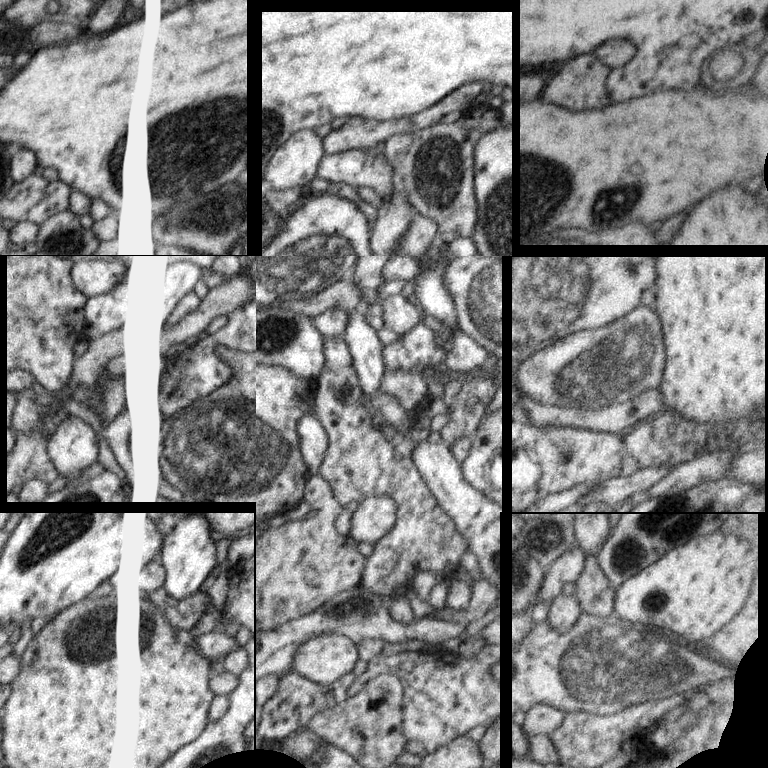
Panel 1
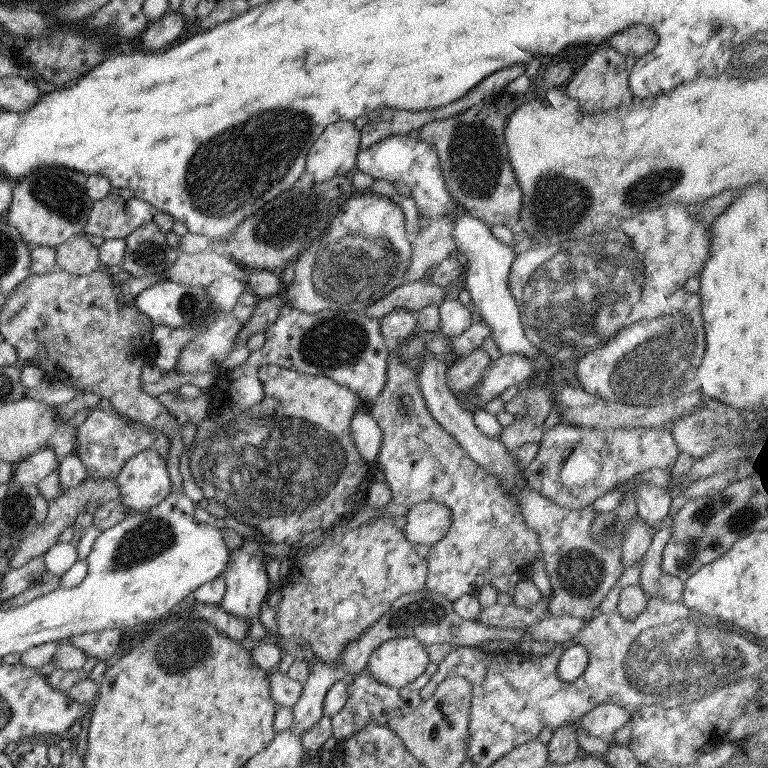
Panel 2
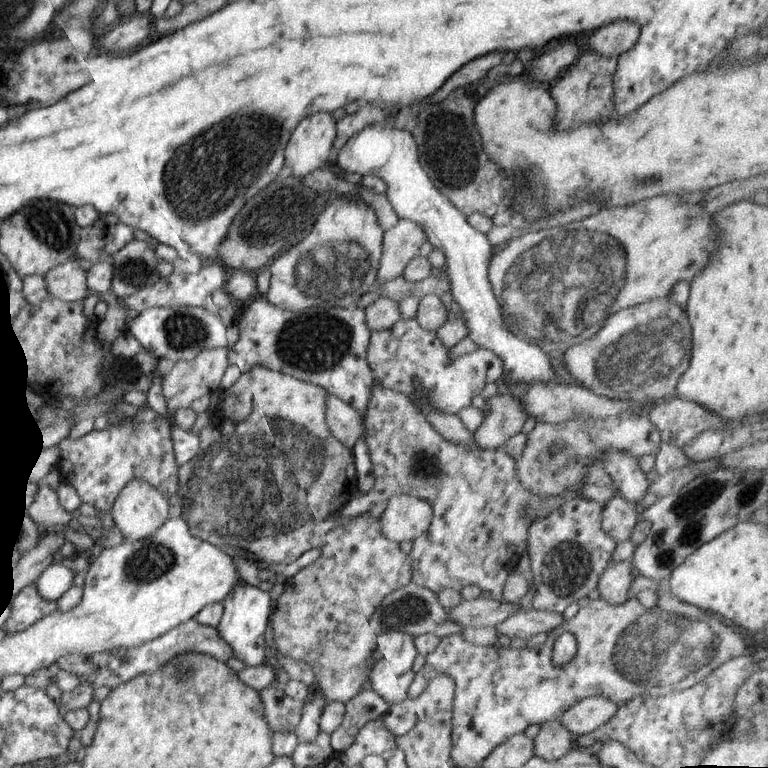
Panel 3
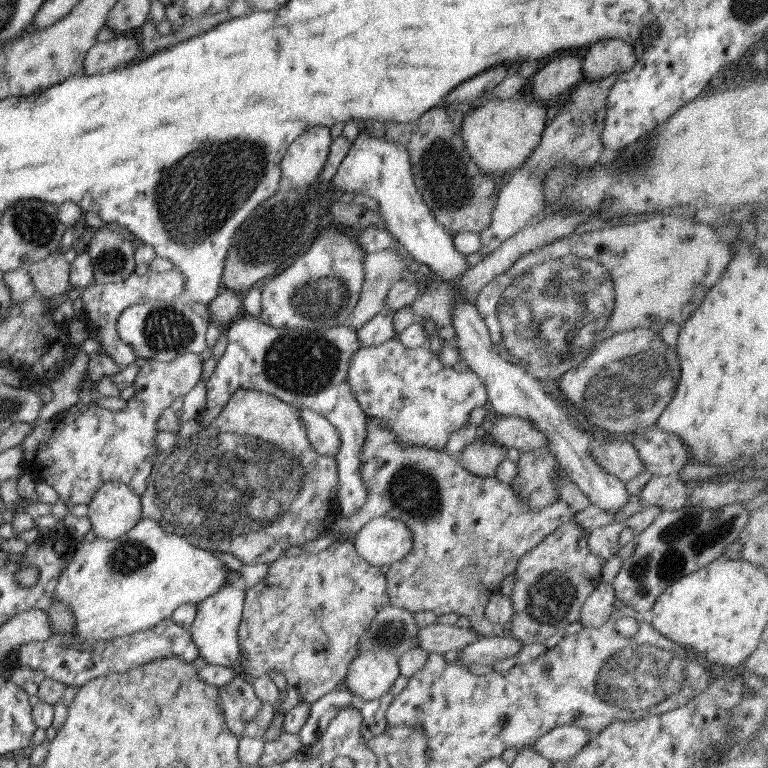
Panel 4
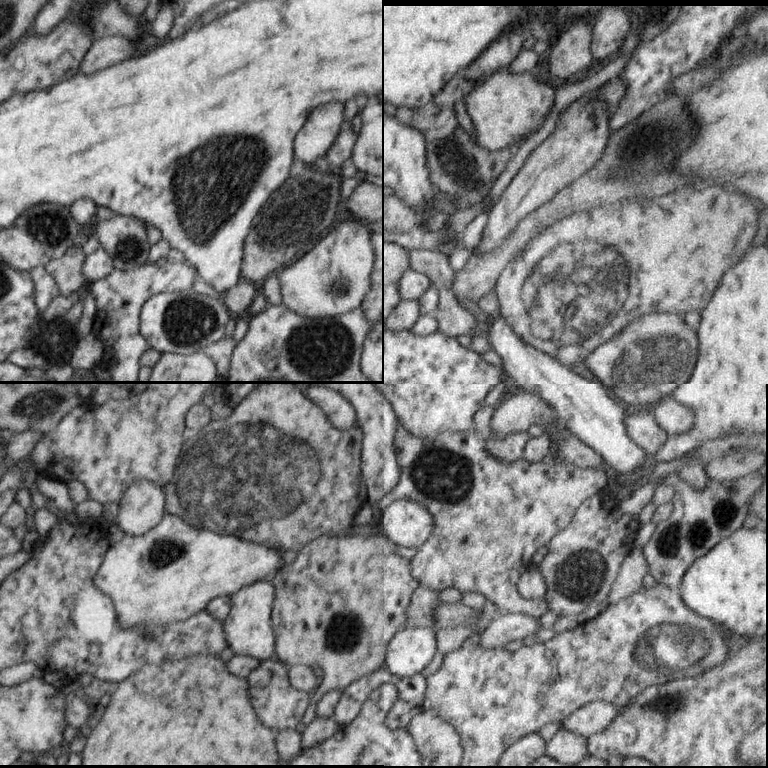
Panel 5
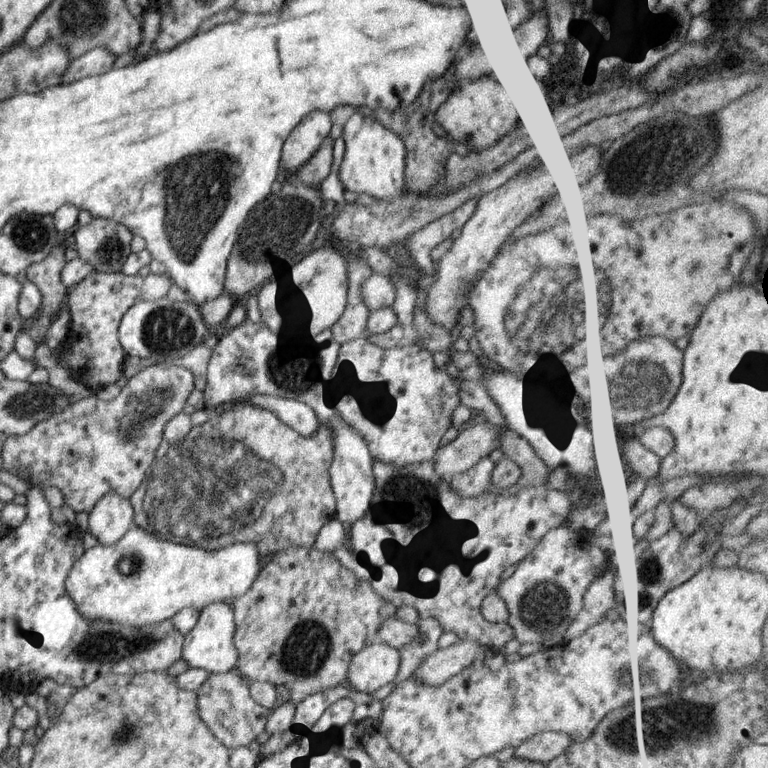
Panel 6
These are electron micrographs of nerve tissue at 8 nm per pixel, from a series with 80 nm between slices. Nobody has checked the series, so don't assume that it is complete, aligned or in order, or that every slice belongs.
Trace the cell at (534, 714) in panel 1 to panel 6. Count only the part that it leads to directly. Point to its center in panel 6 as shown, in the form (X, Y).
(542, 749)

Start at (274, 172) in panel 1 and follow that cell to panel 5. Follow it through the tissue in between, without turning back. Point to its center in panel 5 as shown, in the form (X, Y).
(314, 140)

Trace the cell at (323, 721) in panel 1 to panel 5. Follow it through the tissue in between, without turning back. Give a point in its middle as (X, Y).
(440, 747)

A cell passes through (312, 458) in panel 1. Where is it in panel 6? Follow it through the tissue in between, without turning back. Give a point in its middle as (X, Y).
(297, 416)

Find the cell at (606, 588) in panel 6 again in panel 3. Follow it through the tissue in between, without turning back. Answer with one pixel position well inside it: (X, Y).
(614, 585)

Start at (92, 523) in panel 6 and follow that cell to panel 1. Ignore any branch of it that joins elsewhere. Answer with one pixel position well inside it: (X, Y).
(74, 447)

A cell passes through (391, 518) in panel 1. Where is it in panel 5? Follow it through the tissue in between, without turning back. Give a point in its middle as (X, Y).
(408, 524)

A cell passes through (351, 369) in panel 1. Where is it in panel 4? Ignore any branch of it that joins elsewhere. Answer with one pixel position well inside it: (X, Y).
(468, 532)

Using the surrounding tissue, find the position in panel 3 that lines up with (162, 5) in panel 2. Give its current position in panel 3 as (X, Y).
(133, 7)

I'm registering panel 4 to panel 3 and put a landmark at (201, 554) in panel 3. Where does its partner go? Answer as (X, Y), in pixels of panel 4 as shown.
(172, 551)

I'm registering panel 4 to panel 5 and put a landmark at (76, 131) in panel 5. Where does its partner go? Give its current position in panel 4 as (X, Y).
(68, 135)

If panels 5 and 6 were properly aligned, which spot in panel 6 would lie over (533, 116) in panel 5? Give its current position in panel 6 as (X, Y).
(511, 134)

